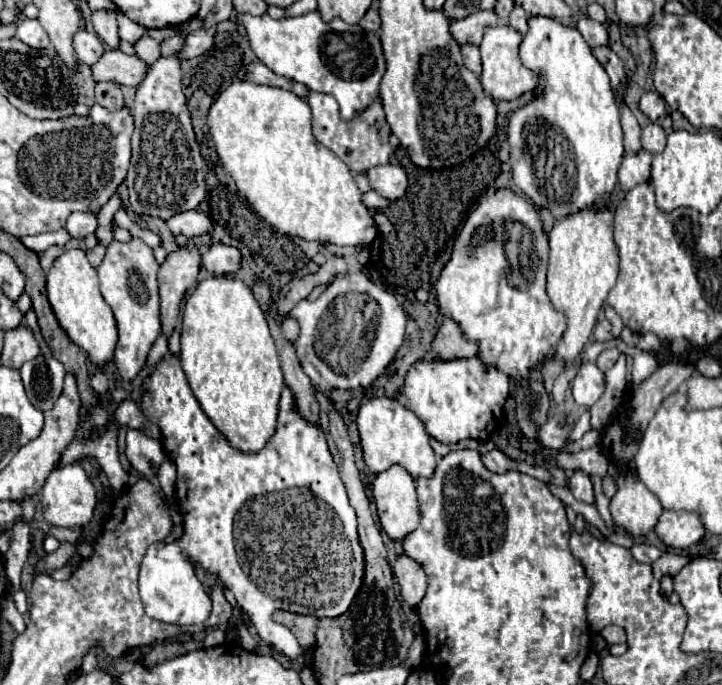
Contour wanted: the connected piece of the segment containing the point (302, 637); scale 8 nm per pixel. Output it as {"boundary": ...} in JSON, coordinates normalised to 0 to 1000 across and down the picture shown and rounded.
{"boundary":[[[410,895],[410,933],[418,947],[427,947],[435,942],[435,921],[438,921],[440,904],[432,898],[413,898]]]}

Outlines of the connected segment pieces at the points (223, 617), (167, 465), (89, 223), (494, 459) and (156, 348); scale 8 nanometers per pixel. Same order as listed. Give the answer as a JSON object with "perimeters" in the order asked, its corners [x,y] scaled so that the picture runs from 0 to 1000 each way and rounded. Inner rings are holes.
{"perimeters":[[[[302,854],[294,860],[294,880],[296,883],[294,883],[294,895],[291,895],[291,915],[316,909],[316,904],[321,898],[321,883],[313,877],[310,863]]],[[[230,670],[224,679],[222,679],[222,688],[219,688],[219,702],[222,702],[222,711],[227,717],[227,723],[235,728],[241,723],[241,702],[244,702],[244,679]]],[[[100,311],[89,331],[100,349],[116,349],[119,343],[133,337],[133,314],[130,311]]],[[[681,655],[679,661],[668,664],[668,673],[670,673],[673,685],[679,685],[681,691],[701,691],[701,688],[717,685],[717,673],[709,673],[693,655]]],[[[223,488],[211,505],[205,521],[204,531],[217,531],[233,512],[233,493]]]]}

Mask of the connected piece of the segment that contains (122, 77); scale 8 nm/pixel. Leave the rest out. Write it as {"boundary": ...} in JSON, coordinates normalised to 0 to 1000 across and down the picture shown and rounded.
{"boundary":[[[150,72],[133,95],[127,95],[130,118],[158,118],[163,124],[191,127],[205,95],[191,80],[175,80],[166,72]]]}

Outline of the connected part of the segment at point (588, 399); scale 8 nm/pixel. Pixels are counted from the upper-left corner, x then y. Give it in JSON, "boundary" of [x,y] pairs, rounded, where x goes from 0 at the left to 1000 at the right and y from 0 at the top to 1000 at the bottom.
{"boundary":[[[823,530],[806,533],[792,556],[792,574],[801,591],[820,594],[837,574],[837,545]]]}

